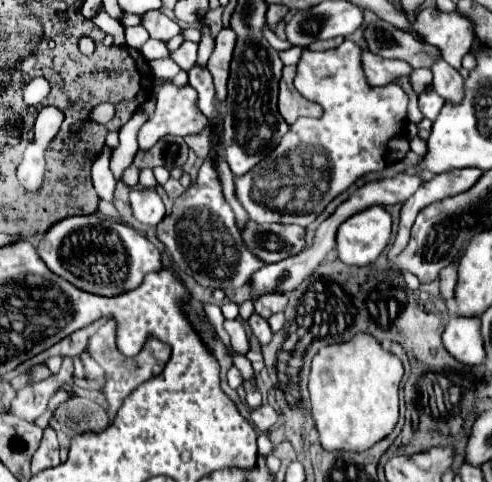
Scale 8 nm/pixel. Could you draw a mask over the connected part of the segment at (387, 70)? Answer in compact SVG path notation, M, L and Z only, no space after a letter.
M369 50L361 52L361 64L363 64L363 72L373 88L387 86L387 84L395 82L397 78L411 74L409 64L405 64L401 60L387 60L387 58L375 56Z

